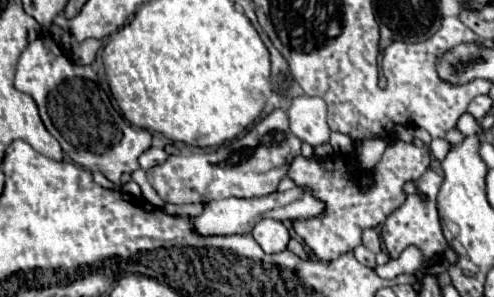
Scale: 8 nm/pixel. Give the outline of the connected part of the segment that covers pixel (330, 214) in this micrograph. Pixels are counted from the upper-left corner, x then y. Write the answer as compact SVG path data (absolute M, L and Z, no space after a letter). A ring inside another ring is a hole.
M395 140L387 146L381 162L373 170L373 180L375 180L373 186L369 190L363 190L355 178L355 168L335 168L335 164L329 158L315 162L315 160L307 160L299 156L293 160L287 176L295 180L297 186L311 188L317 198L325 200L327 210L319 218L293 222L293 228L311 248L315 258L325 260L325 262L335 260L341 254L351 252L353 248L361 244L363 230L383 224L389 212L393 212L393 208L403 204L405 200L403 184L407 180L417 180L427 168L429 168L429 152L425 148ZM351 172L353 172L353 182L351 182Z

